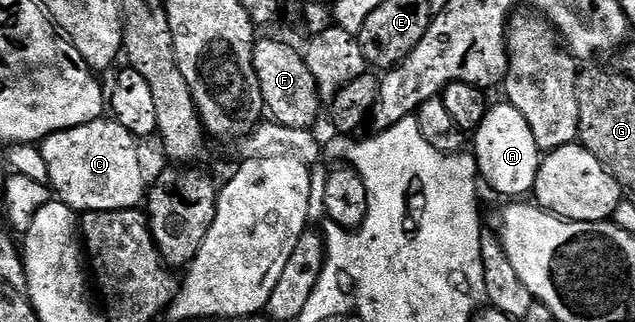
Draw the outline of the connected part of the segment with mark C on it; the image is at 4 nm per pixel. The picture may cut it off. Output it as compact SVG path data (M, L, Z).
M103 116L95 122L80 124L71 130L61 130L42 139L40 149L48 166L49 187L57 201L68 204L75 212L88 210L133 210L143 205L148 193L148 178L142 171L142 158L138 155L139 143L113 117Z

